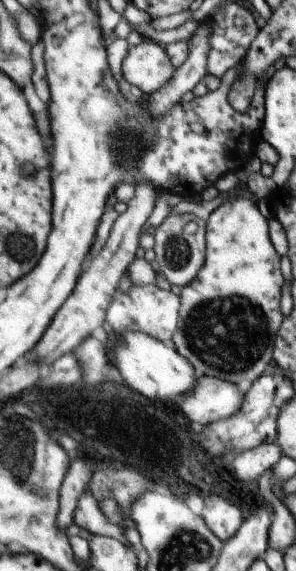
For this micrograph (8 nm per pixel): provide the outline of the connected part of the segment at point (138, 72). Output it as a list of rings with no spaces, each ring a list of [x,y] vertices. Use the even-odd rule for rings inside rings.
[[[146,39],[142,44],[129,46],[122,71],[127,82],[151,95],[169,84],[177,69],[164,46]]]

